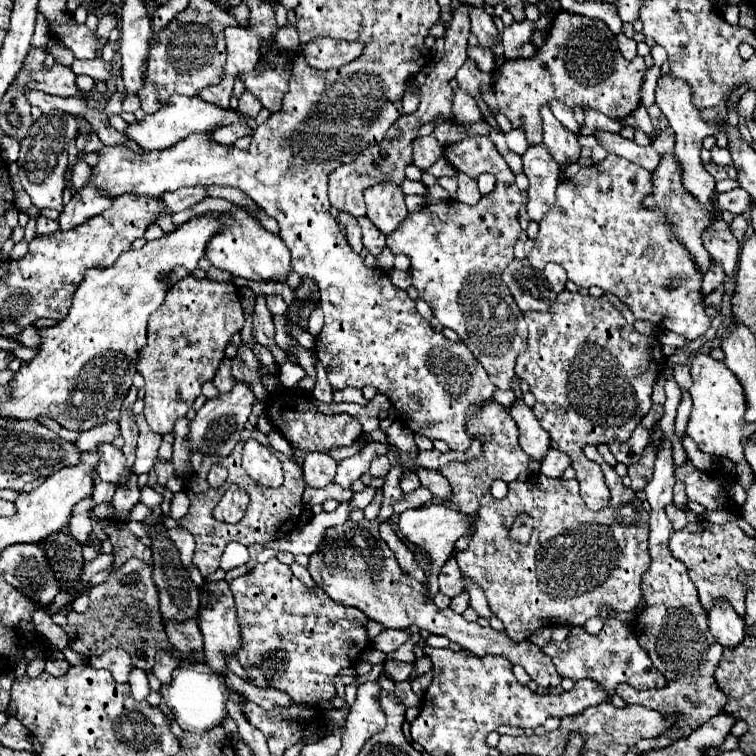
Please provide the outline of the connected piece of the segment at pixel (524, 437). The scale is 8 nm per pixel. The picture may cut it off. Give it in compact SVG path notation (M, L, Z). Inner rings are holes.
M516 398L508 410L518 426L518 442L522 446L522 450L530 458L542 460L544 452L548 452L548 448L550 448L548 432L544 432L540 422L532 416L532 410L522 400Z

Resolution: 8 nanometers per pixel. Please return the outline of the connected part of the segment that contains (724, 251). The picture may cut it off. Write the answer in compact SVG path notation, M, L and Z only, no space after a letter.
M716 220L712 222L704 234L702 234L702 242L704 242L704 248L706 252L722 262L724 266L724 272L726 276L734 276L734 268L738 264L738 252L740 252L740 242L734 238L734 234L730 232L728 224L722 222L722 220Z

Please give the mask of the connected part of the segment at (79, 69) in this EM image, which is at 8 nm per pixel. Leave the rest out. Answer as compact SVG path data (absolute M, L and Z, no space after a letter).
M96 58L96 60L74 60L70 64L70 70L74 74L86 74L94 80L108 80L112 76L112 66L100 58Z

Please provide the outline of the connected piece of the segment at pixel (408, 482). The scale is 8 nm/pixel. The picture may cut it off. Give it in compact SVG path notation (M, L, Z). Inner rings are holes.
M406 472L402 478L400 478L400 488L402 488L402 492L412 492L412 490L416 490L420 486L420 480L418 480L418 476L414 474L414 472Z

